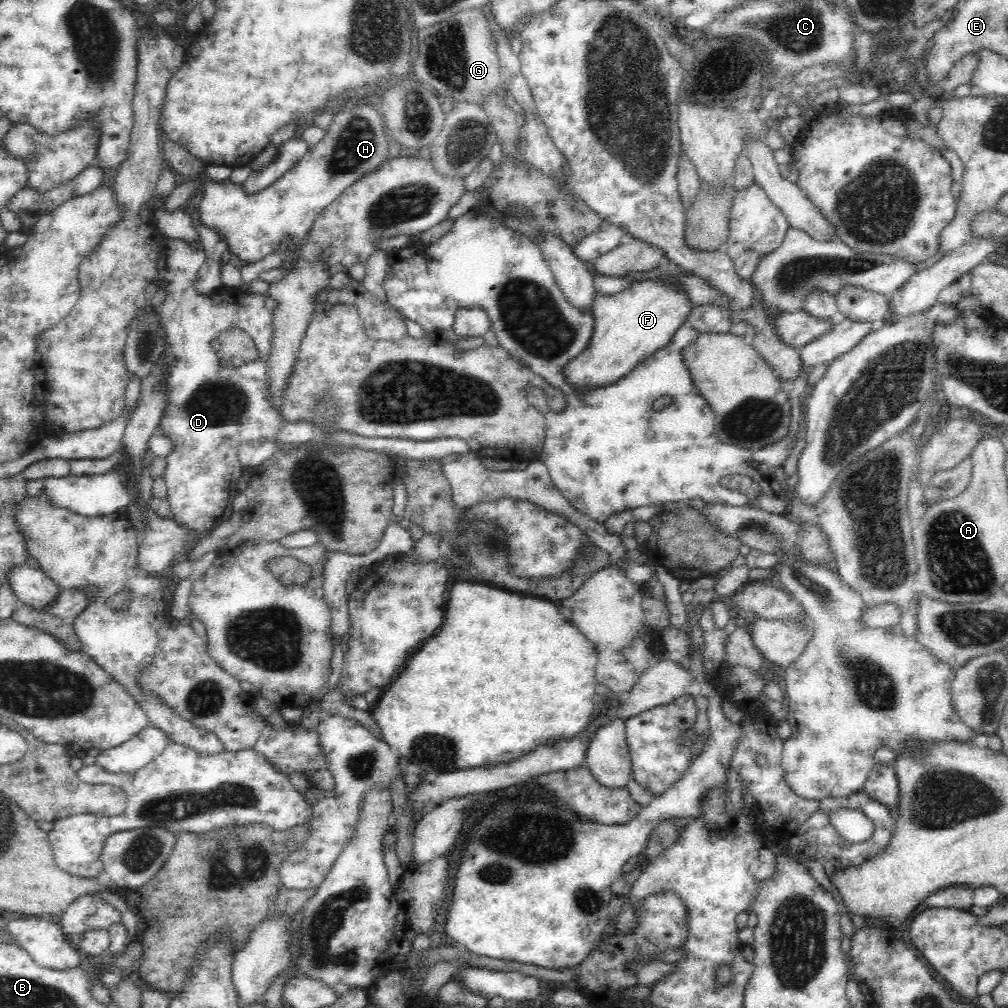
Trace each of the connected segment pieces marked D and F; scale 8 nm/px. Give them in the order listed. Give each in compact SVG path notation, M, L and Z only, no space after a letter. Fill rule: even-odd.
M165 239L164 240L164 254L162 263L160 266L160 271L157 274L157 282L160 283L166 292L165 300L159 309L160 324L158 324L158 329L164 337L165 352L161 355L161 358L154 364L154 368L150 373L158 373L162 375L162 383L164 383L164 389L166 389L166 404L164 404L164 412L160 416L160 422L158 422L157 434L164 435L168 440L172 441L172 452L165 456L166 468L163 479L166 481L168 489L167 500L170 503L171 511L173 514L173 519L180 523L184 528L191 530L195 534L195 540L206 536L206 534L212 533L222 522L226 520L233 520L237 517L232 510L232 501L239 494L238 492L238 479L244 474L244 467L238 459L238 446L248 442L254 441L271 441L276 442L278 440L276 437L281 432L281 428L284 426L284 420L282 420L282 414L276 405L276 397L271 396L269 392L269 372L267 363L270 360L270 354L272 354L272 335L274 332L273 325L273 310L266 307L266 299L268 295L254 294L246 295L242 293L241 288L228 288L219 287L216 288L215 292L212 292L210 296L204 296L202 293L196 291L194 282L197 278L197 273L199 268L206 261L206 256L204 252L196 252L192 248L188 247L186 242L181 239ZM230 329L240 329L246 334L252 337L254 341L258 357L256 360L242 364L241 367L230 367L227 364L220 363L220 357L216 356L216 350L212 349L212 341L220 334L222 331L227 331Z
M653 280L606 296L596 291L591 308L594 317L592 336L580 355L564 364L564 379L579 396L583 396L584 391L614 384L672 340L678 326L686 320L684 316L692 310L693 304L688 300L683 288Z

